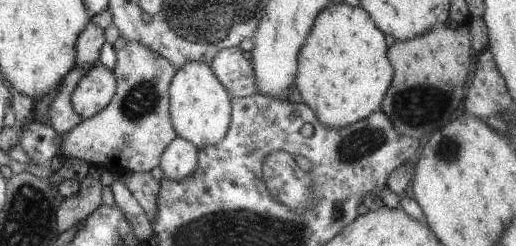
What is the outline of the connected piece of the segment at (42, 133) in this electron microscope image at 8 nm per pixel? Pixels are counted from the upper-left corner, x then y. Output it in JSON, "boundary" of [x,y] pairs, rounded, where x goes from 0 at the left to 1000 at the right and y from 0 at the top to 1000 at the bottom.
{"boundary":[[[60,492],[43,516],[35,593],[58,650],[58,667],[97,675],[112,630],[116,549],[99,516]]]}

